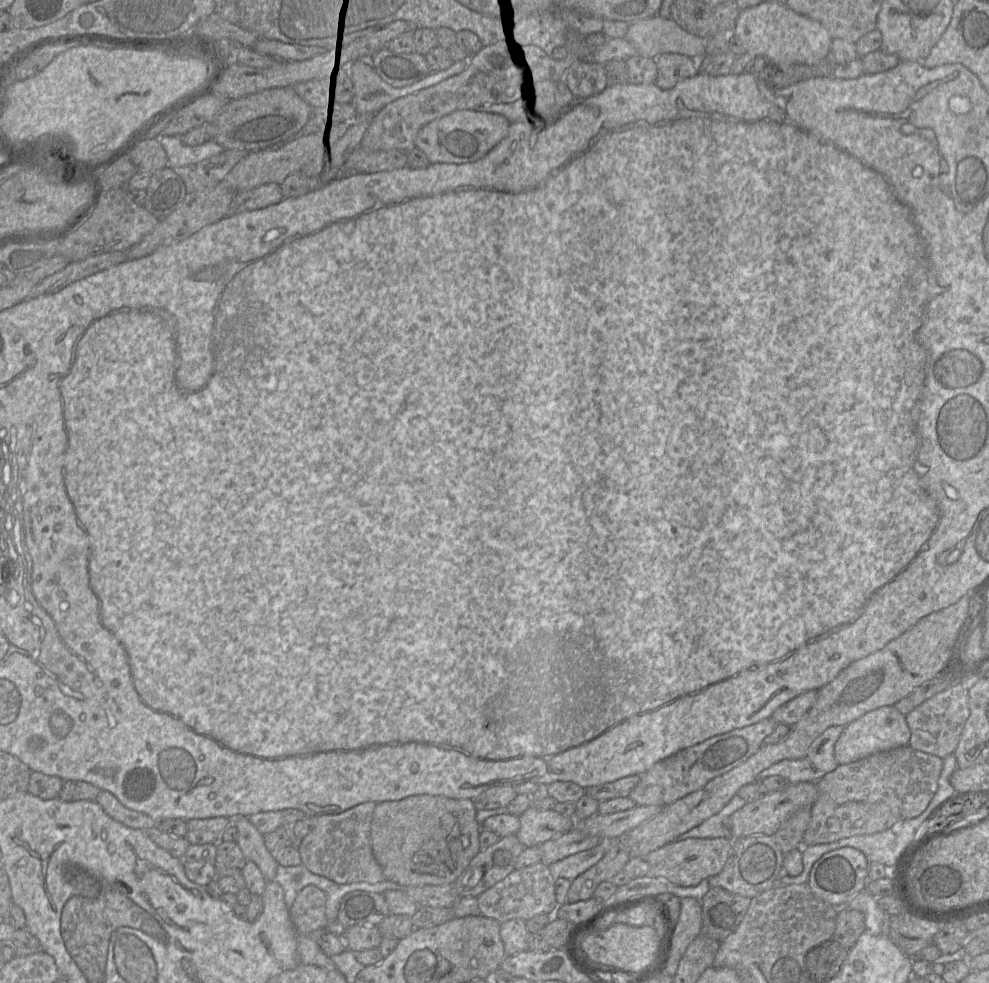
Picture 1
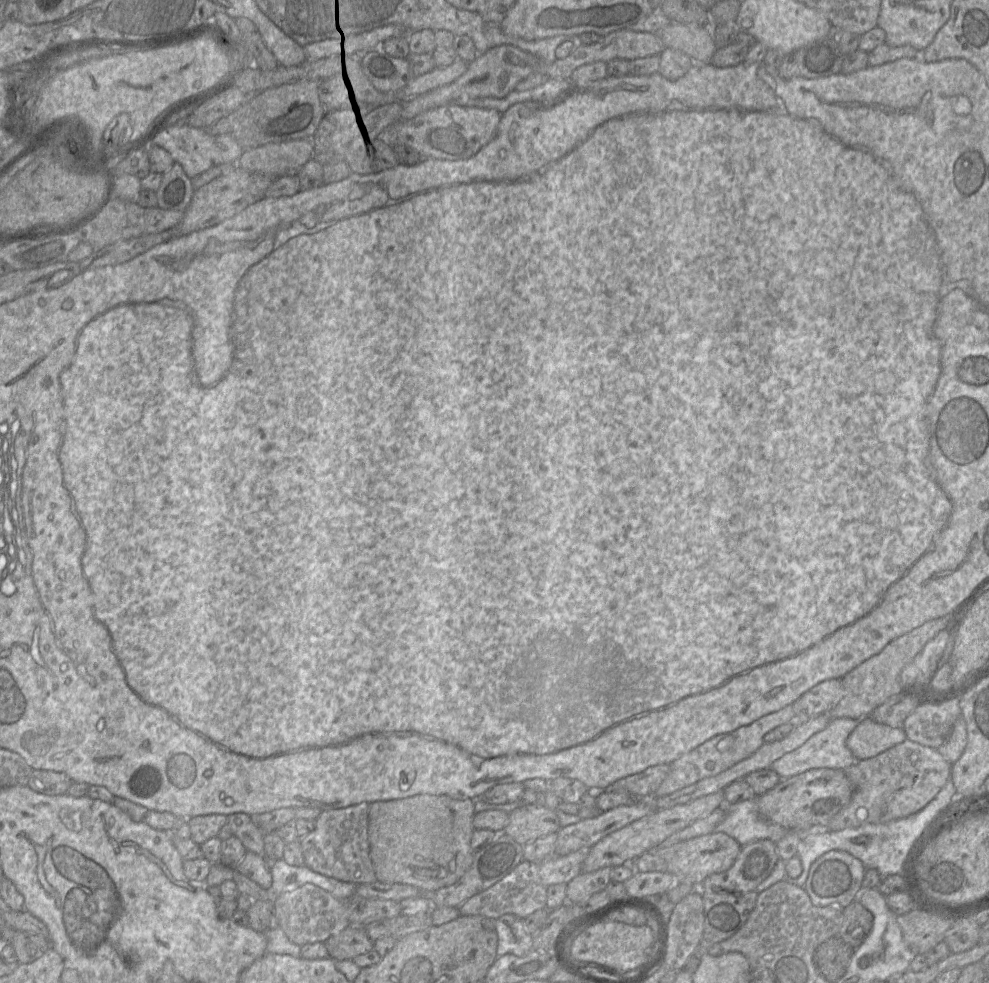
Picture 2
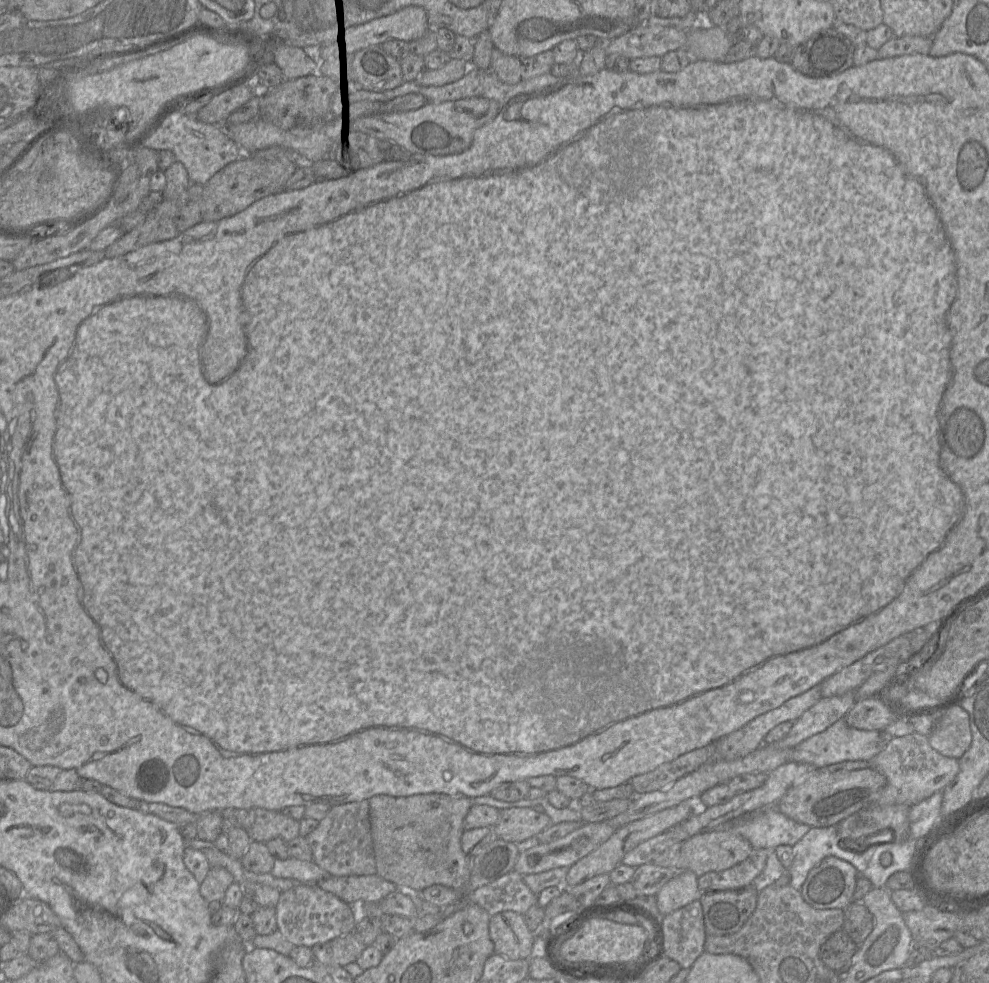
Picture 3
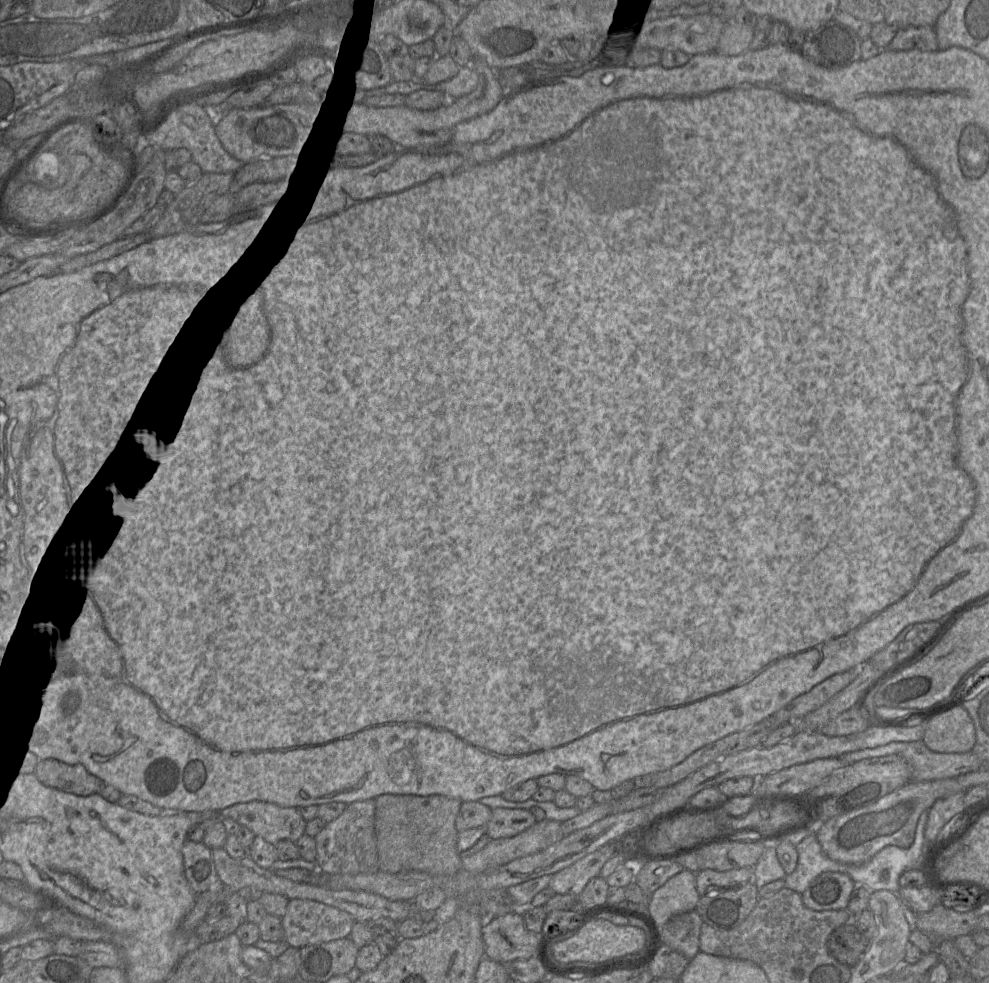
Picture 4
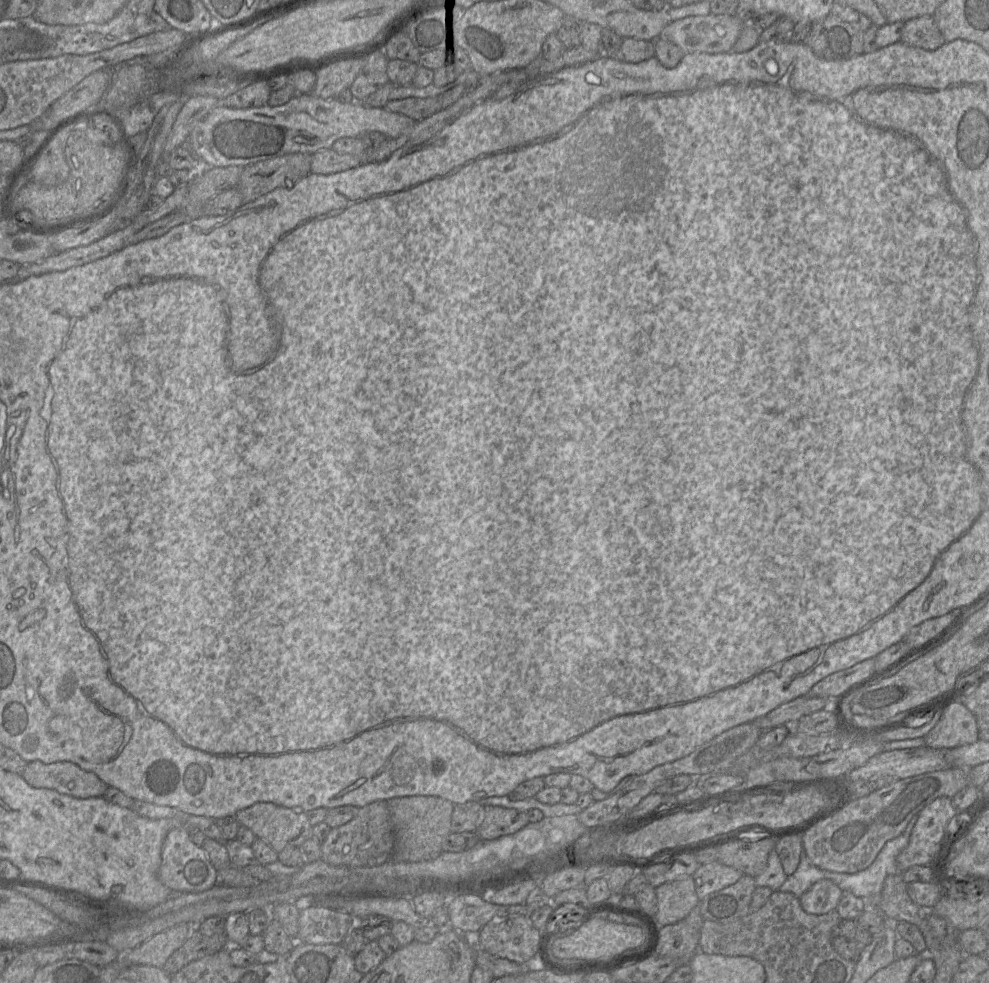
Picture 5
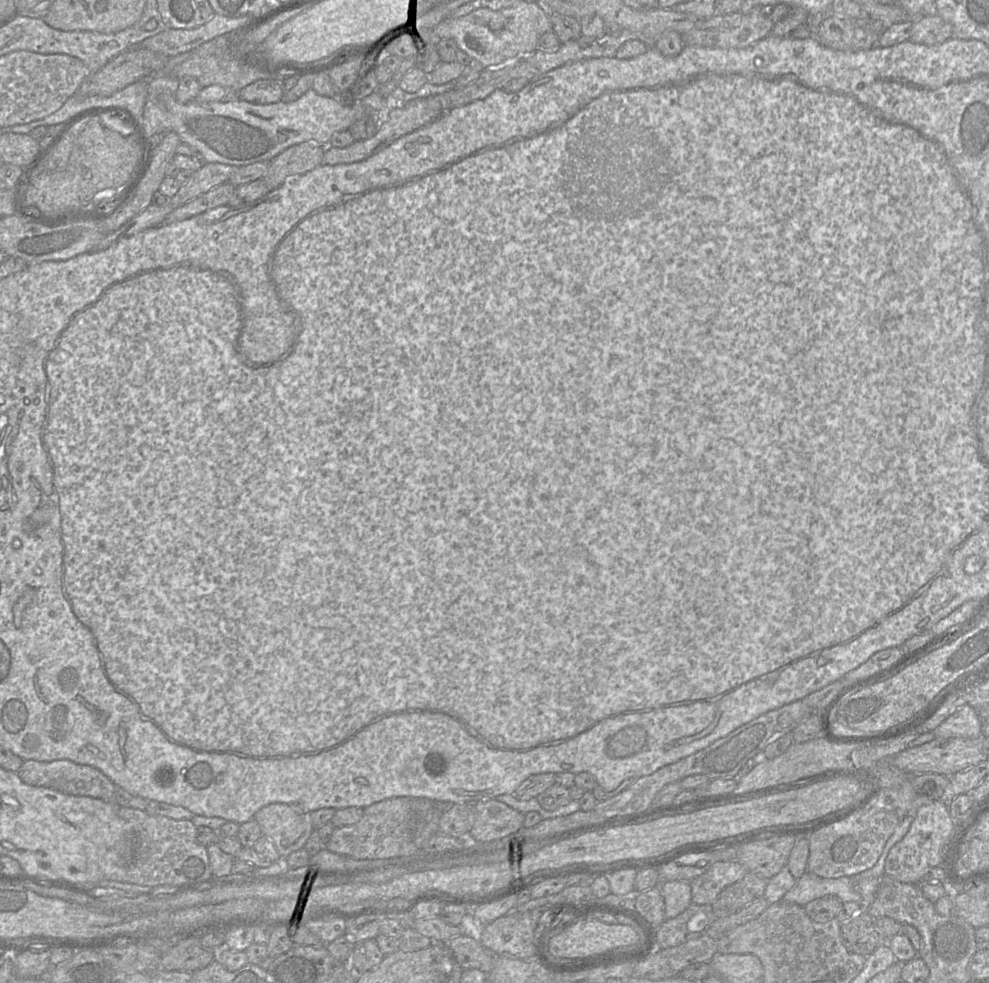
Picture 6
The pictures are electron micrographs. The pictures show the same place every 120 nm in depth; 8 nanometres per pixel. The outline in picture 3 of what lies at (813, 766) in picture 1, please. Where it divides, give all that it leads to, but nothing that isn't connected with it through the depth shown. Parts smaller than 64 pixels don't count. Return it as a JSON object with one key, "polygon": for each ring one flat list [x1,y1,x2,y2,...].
{"polygon":[[842,718,825,731,810,737,794,747,791,750,791,760,789,762,805,763,816,768,823,768,845,761,870,761,885,747,887,738,880,731,865,731,849,727]]}

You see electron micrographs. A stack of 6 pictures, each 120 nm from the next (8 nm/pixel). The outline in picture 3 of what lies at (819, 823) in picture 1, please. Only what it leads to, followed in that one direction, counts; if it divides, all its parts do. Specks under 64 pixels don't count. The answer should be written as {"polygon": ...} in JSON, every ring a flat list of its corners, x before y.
{"polygon":[[916,732,903,737,887,738,882,751,869,761,886,779,885,787,873,806,918,804,942,791,956,777,959,771,958,760,938,753,930,746,928,736]]}

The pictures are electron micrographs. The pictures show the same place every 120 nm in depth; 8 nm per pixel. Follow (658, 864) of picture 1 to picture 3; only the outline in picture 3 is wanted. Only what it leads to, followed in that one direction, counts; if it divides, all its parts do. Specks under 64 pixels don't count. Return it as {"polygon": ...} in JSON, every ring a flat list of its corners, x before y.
{"polygon":[[725,828,701,832,681,844,681,853,686,869,691,870,698,877,707,872,720,872,729,869,746,860,752,851,753,847,746,839]]}

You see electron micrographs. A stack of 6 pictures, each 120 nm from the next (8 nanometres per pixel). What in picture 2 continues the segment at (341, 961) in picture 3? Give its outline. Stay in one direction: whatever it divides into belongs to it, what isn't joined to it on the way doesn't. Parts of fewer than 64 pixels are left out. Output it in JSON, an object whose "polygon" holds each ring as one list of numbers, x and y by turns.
{"polygon":[[356,925,348,926,324,943,333,960,352,960,374,948,374,941,364,928]]}

